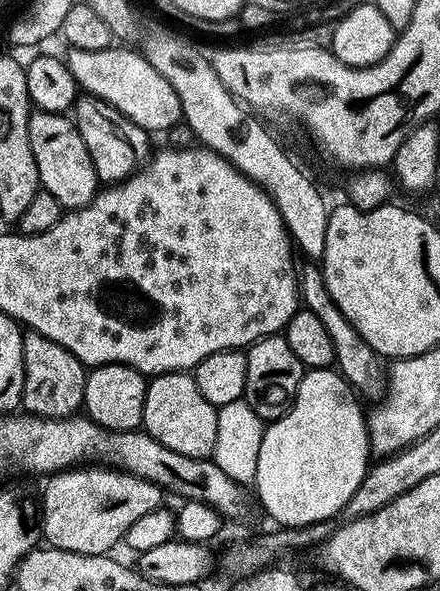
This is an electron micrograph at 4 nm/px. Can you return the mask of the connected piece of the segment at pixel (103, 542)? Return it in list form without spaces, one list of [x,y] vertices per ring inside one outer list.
[[[90,465],[85,469],[67,469],[65,471],[57,472],[45,480],[46,488],[40,494],[40,535],[49,546],[59,547],[65,551],[72,553],[84,553],[85,555],[105,555],[113,552],[114,546],[117,543],[121,544],[126,537],[126,530],[132,525],[132,521],[140,521],[140,517],[144,517],[144,513],[152,513],[156,508],[163,506],[164,492],[162,488],[157,487],[152,481],[141,479],[136,475],[129,475],[127,471],[120,471],[117,469],[102,469],[106,471],[97,471],[97,466]]]

